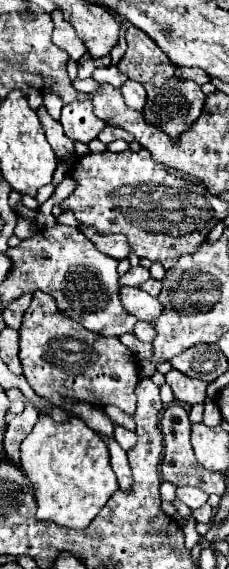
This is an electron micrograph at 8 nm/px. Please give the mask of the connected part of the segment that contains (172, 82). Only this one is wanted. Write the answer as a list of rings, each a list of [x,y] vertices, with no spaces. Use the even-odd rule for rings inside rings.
[[[128,26],[126,42],[128,42],[128,50],[122,56],[122,60],[118,62],[118,68],[130,80],[138,80],[144,86],[144,90],[146,90],[146,106],[142,110],[144,120],[152,122],[152,126],[160,128],[162,132],[168,132],[172,142],[176,142],[176,138],[180,138],[180,134],[184,130],[188,130],[188,126],[192,126],[196,122],[196,118],[200,118],[206,96],[194,80],[178,78],[174,74],[178,66],[174,62],[170,62],[168,56],[140,28]]]

